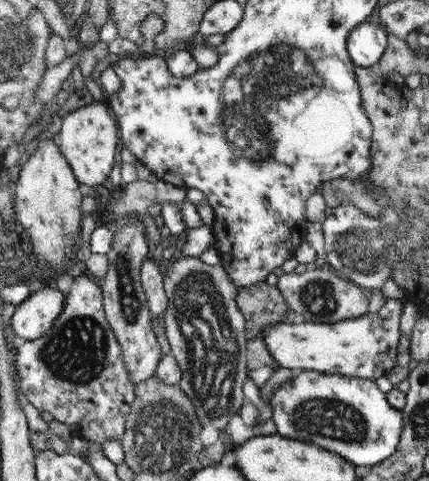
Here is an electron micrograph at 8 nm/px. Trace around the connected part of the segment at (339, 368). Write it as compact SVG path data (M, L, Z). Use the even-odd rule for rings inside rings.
M391 298L377 313L370 312L369 315L331 324L279 323L265 327L259 336L263 337L278 367L287 367L296 372L313 370L376 380L397 368L400 318L404 307L400 301Z

